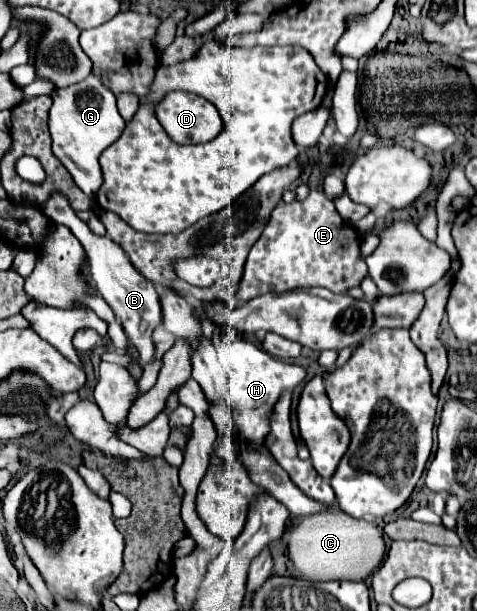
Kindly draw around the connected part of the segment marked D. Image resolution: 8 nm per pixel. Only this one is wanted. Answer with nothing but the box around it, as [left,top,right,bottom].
[156,91,222,143]

